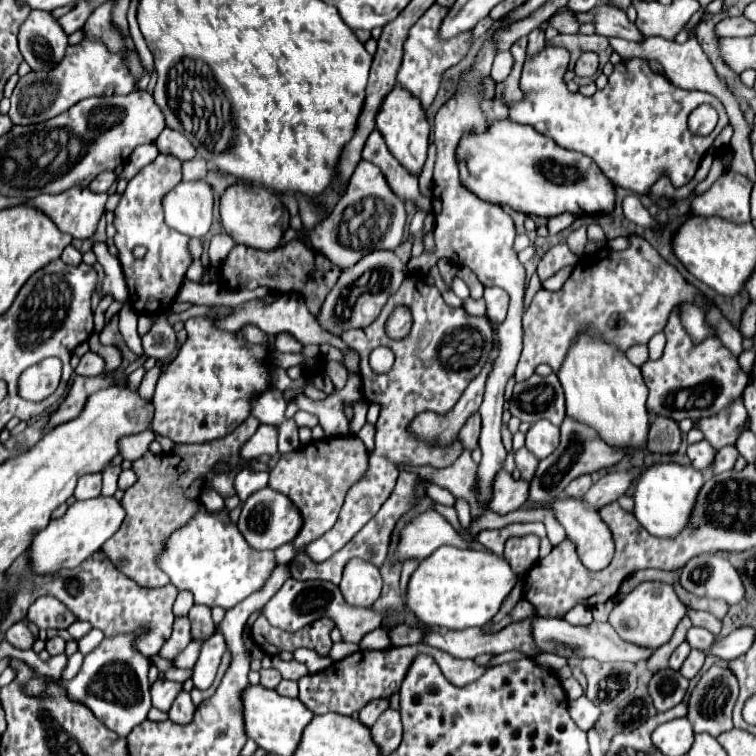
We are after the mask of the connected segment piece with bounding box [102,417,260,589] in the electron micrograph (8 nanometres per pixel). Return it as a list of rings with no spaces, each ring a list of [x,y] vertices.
[[[250,417],[242,423],[242,427],[238,427],[224,439],[216,439],[204,445],[176,445],[172,455],[146,453],[142,459],[134,461],[132,469],[136,471],[138,481],[130,489],[126,489],[122,497],[126,519],[120,531],[114,533],[102,547],[102,551],[110,557],[110,561],[118,571],[128,575],[140,587],[148,587],[148,589],[156,589],[168,583],[168,575],[156,567],[156,555],[162,549],[162,541],[174,529],[182,527],[198,511],[200,493],[206,485],[214,487],[222,497],[234,495],[234,475],[240,469],[232,473],[214,475],[212,467],[218,461],[238,463],[240,447],[254,435],[258,425],[260,425],[258,419]]]

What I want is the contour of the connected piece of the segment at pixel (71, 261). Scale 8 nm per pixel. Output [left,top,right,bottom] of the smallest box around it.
[60,245,82,265]

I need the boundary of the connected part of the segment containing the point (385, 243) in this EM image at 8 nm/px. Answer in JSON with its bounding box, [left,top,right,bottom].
[282,161,406,267]

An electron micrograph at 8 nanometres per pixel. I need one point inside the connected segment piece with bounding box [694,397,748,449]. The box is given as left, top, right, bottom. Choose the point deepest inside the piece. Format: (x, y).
(723, 429)

